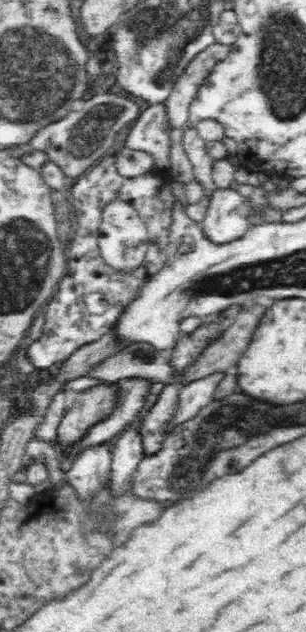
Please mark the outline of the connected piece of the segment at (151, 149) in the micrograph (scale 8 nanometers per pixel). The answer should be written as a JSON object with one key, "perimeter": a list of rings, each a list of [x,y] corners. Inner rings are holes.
{"perimeter":[[[165,101],[149,105],[140,115],[133,128],[129,130],[124,146],[148,152],[153,157],[155,167],[169,170],[173,127],[167,117]]]}

